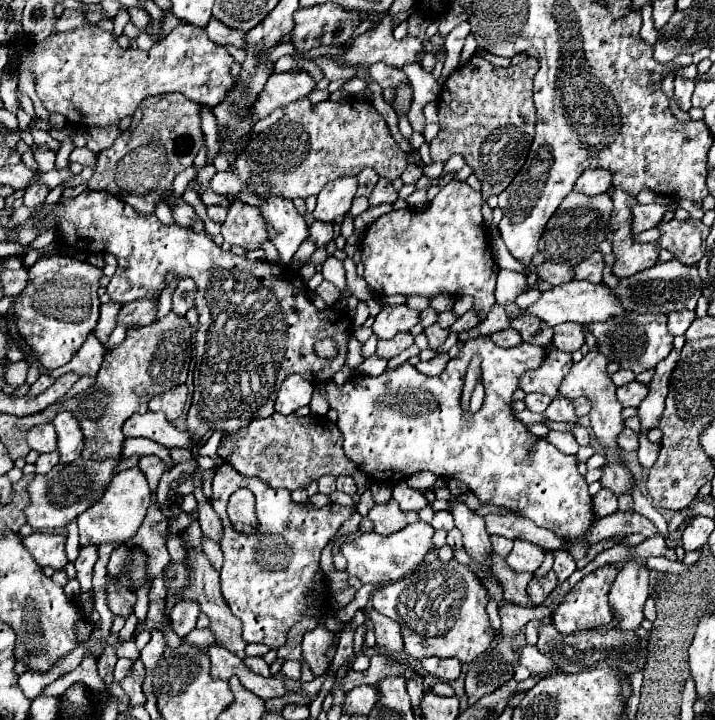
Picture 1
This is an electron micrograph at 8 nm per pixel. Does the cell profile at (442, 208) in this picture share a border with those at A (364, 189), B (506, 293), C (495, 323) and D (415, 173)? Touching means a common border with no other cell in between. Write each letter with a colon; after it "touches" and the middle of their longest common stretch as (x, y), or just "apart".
A: apart
B: touches (495, 287)
C: touches (489, 311)
D: apart

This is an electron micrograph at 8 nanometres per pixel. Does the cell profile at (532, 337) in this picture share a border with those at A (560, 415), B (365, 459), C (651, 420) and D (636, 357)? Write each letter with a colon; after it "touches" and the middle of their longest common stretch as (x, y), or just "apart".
A: apart
B: touches (534, 344)
C: apart
D: apart

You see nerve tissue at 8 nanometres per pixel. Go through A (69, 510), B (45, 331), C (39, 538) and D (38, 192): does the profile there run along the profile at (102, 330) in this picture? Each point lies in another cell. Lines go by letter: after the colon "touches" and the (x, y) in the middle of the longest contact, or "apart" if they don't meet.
A: apart
B: touches (98, 318)
C: apart
D: apart

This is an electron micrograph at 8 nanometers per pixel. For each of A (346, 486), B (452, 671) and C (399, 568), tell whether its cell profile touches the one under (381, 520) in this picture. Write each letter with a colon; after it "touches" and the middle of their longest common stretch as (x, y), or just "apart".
A: apart
B: apart
C: touches (395, 531)

